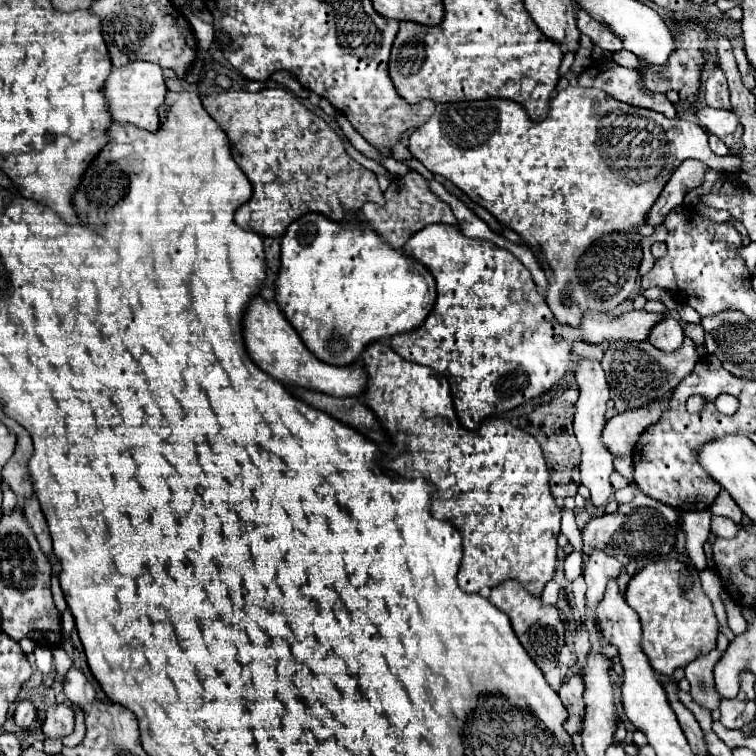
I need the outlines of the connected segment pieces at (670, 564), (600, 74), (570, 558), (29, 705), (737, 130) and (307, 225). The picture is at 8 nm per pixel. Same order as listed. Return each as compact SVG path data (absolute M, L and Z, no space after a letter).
M665 559L645 565L629 581L625 599L639 613L643 629L641 649L657 673L673 675L677 667L685 667L695 657L715 649L717 617L701 589L699 573L689 563Z
M615 61L593 63L579 75L579 85L601 89L617 101L663 113L669 119L677 115L673 103L669 103L663 93L647 93L647 89L639 85L639 71L625 69Z
M575 549L565 557L563 569L565 569L565 577L567 577L569 581L575 581L577 575L581 575L581 559L583 559L581 551L575 551Z
M23 699L19 701L17 705L17 711L15 711L15 723L23 729L27 729L31 723L35 723L37 719L37 707L31 699Z
M701 107L701 109L697 111L697 117L699 117L701 125L703 125L709 133L717 135L729 149L743 149L743 143L741 143L743 127L739 125L739 119L735 117L733 111Z
M307 213L291 223L281 237L281 269L275 281L275 301L285 313L285 319L297 329L305 347L329 365L353 365L361 351L383 339L399 333L415 331L431 313L437 299L435 279L415 259L393 251L373 229L361 229L359 221L335 223L323 215Z

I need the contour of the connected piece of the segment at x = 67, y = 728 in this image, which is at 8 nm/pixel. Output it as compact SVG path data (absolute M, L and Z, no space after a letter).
M55 705L47 711L43 723L43 735L47 739L63 739L73 733L75 715L67 705Z

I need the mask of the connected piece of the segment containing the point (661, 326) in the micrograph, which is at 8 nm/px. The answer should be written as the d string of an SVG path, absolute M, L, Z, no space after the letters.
M665 315L663 321L659 321L651 335L649 335L649 343L655 345L657 349L661 351L677 351L683 343L683 329L681 329L681 323L675 321L671 315Z

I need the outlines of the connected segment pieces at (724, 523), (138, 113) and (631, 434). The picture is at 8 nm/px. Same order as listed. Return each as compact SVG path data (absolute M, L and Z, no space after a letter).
M713 516L711 521L710 532L721 537L735 537L739 533L741 525L735 525L731 519L723 516Z
M133 61L131 65L125 65L121 69L113 69L109 79L107 79L107 101L111 107L113 121L121 125L135 125L145 131L155 131L159 127L159 115L157 107L163 103L167 93L165 79L163 79L163 69L155 63L147 61Z
M669 397L655 405L647 405L647 409L633 409L615 415L613 419L607 421L601 439L603 447L613 455L613 457L631 457L635 441L641 437L641 433L659 421L663 409L667 407Z

